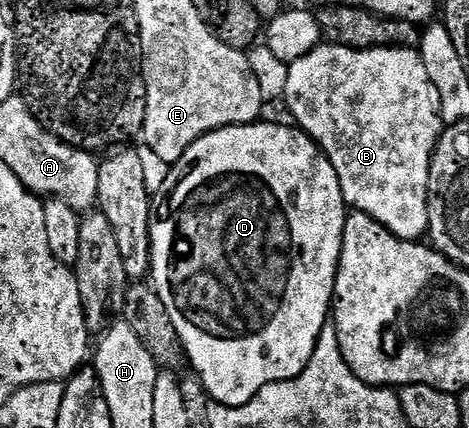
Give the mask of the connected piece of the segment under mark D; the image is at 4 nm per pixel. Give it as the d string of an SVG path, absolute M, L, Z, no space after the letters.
M264 120L225 125L197 139L169 168L164 181L159 182L157 189L160 190L157 193L155 190L151 198L152 214L148 224L152 240L151 284L162 303L166 303L166 311L170 311L170 319L174 323L174 331L184 350L187 364L196 368L193 369L195 376L208 390L209 398L221 405L244 405L269 381L287 381L303 370L312 358L321 330L329 320L332 295L336 291L336 272L340 266L346 206L340 180L330 159L303 129L291 124L271 125Z

